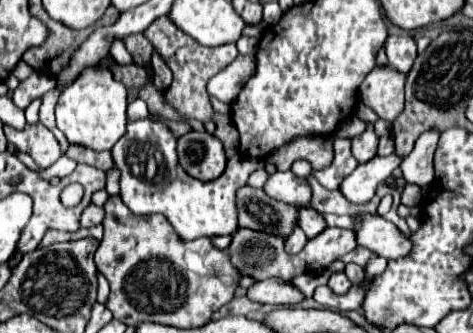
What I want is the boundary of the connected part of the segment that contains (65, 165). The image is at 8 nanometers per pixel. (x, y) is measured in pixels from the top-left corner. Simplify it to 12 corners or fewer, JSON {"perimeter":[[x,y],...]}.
{"perimeter":[[61,156],[51,168],[39,174],[45,180],[53,176],[67,176],[75,170],[75,162],[67,156]]}

